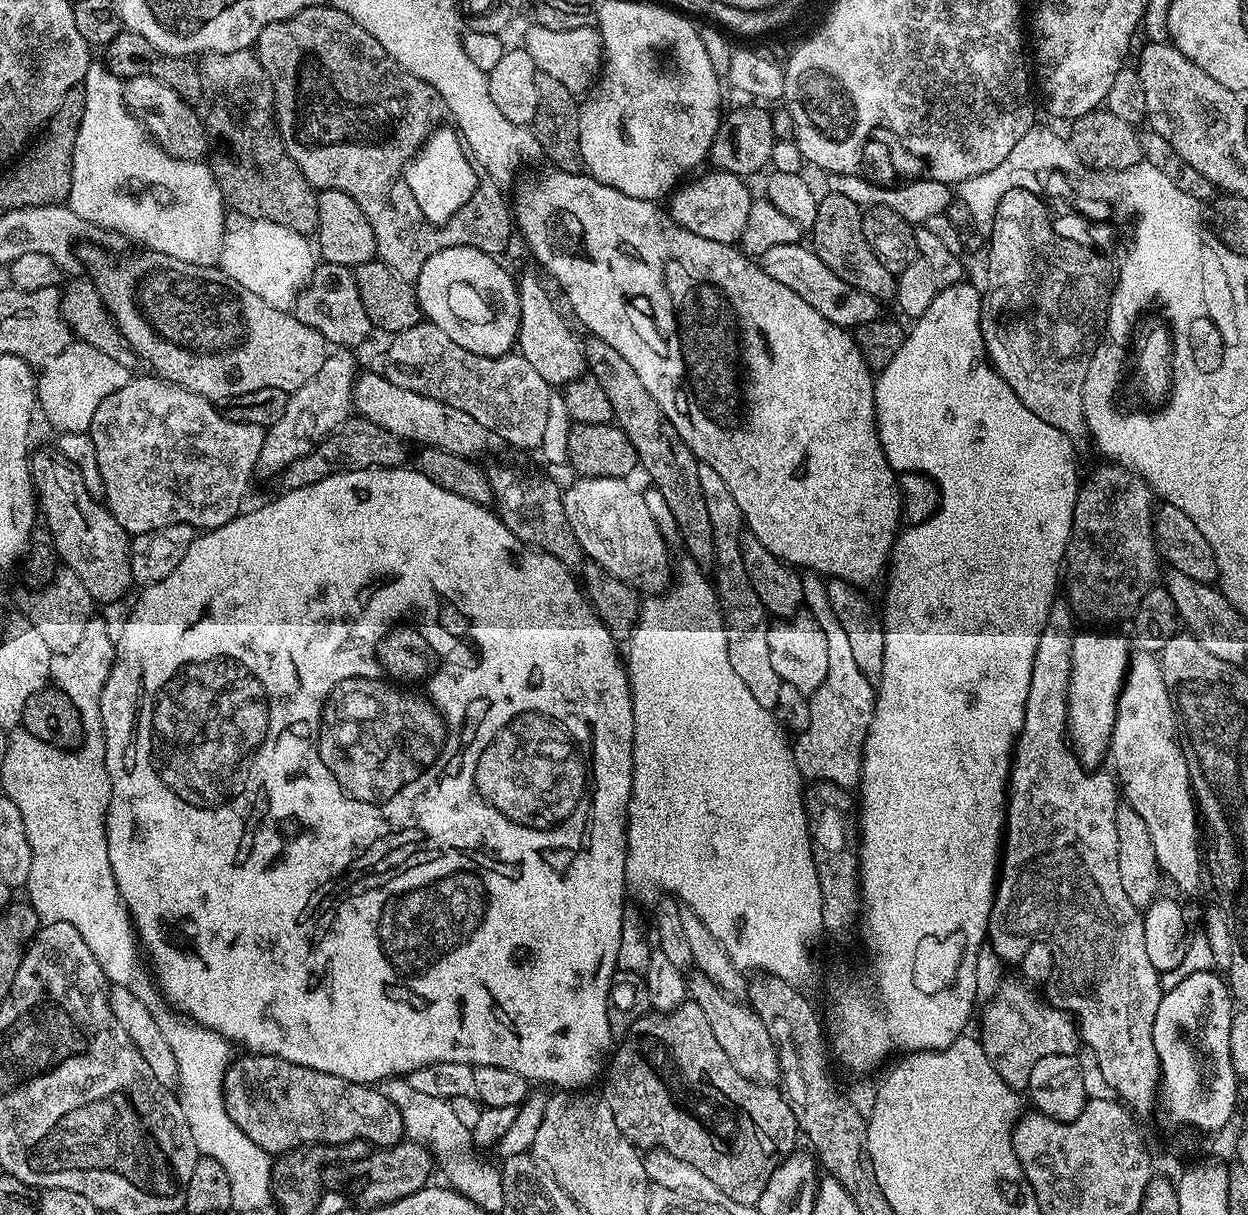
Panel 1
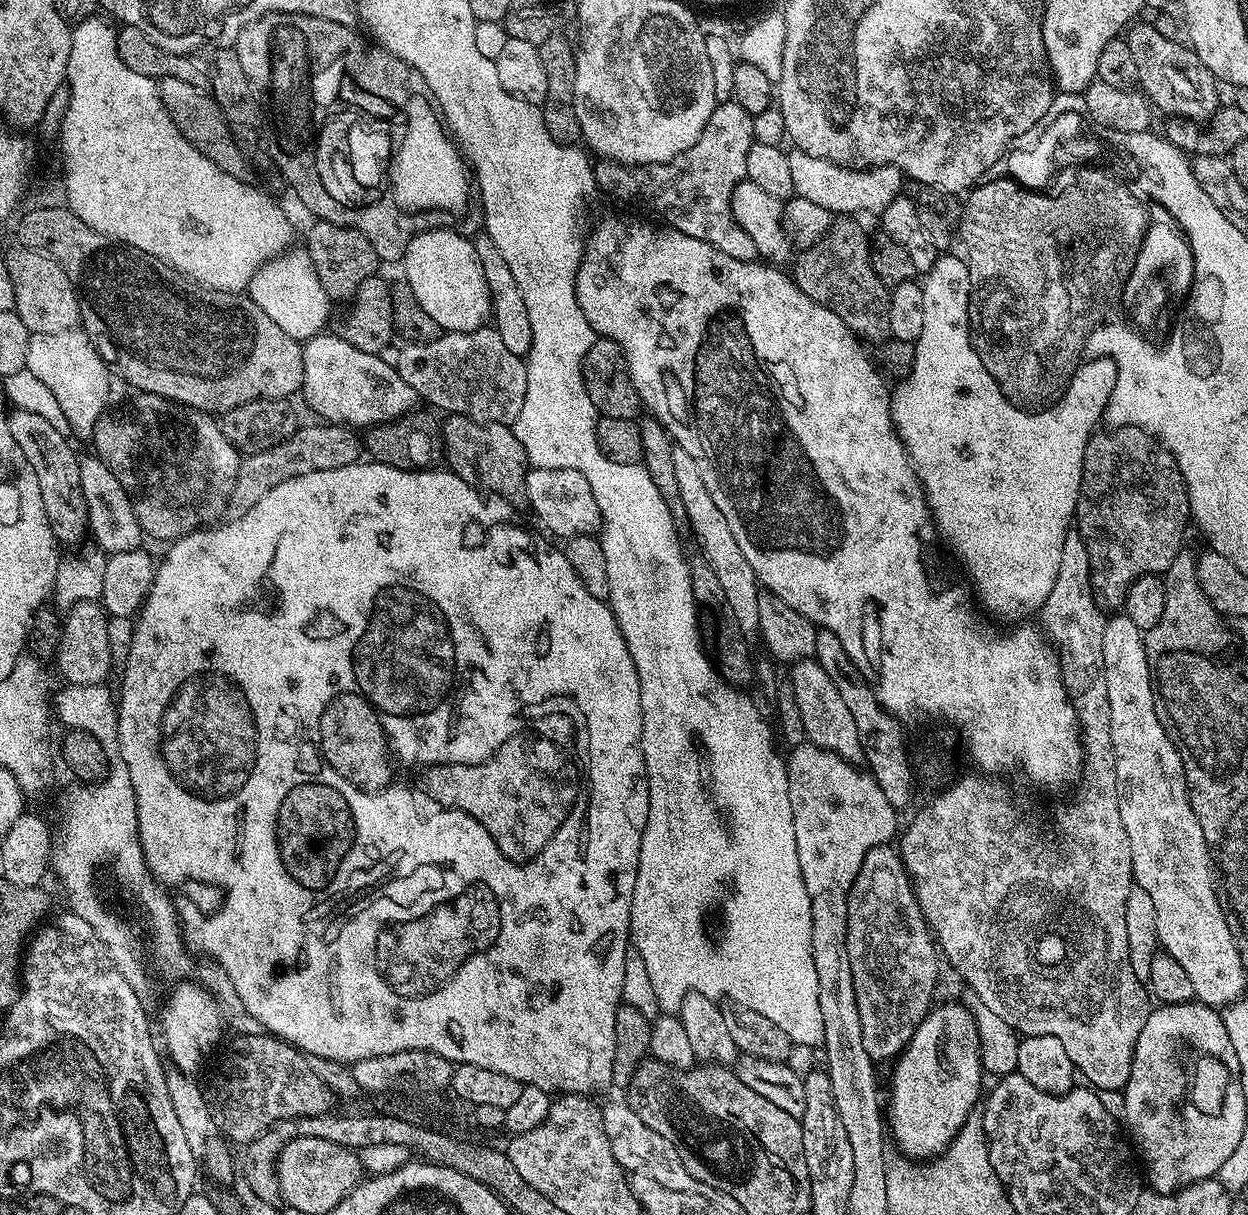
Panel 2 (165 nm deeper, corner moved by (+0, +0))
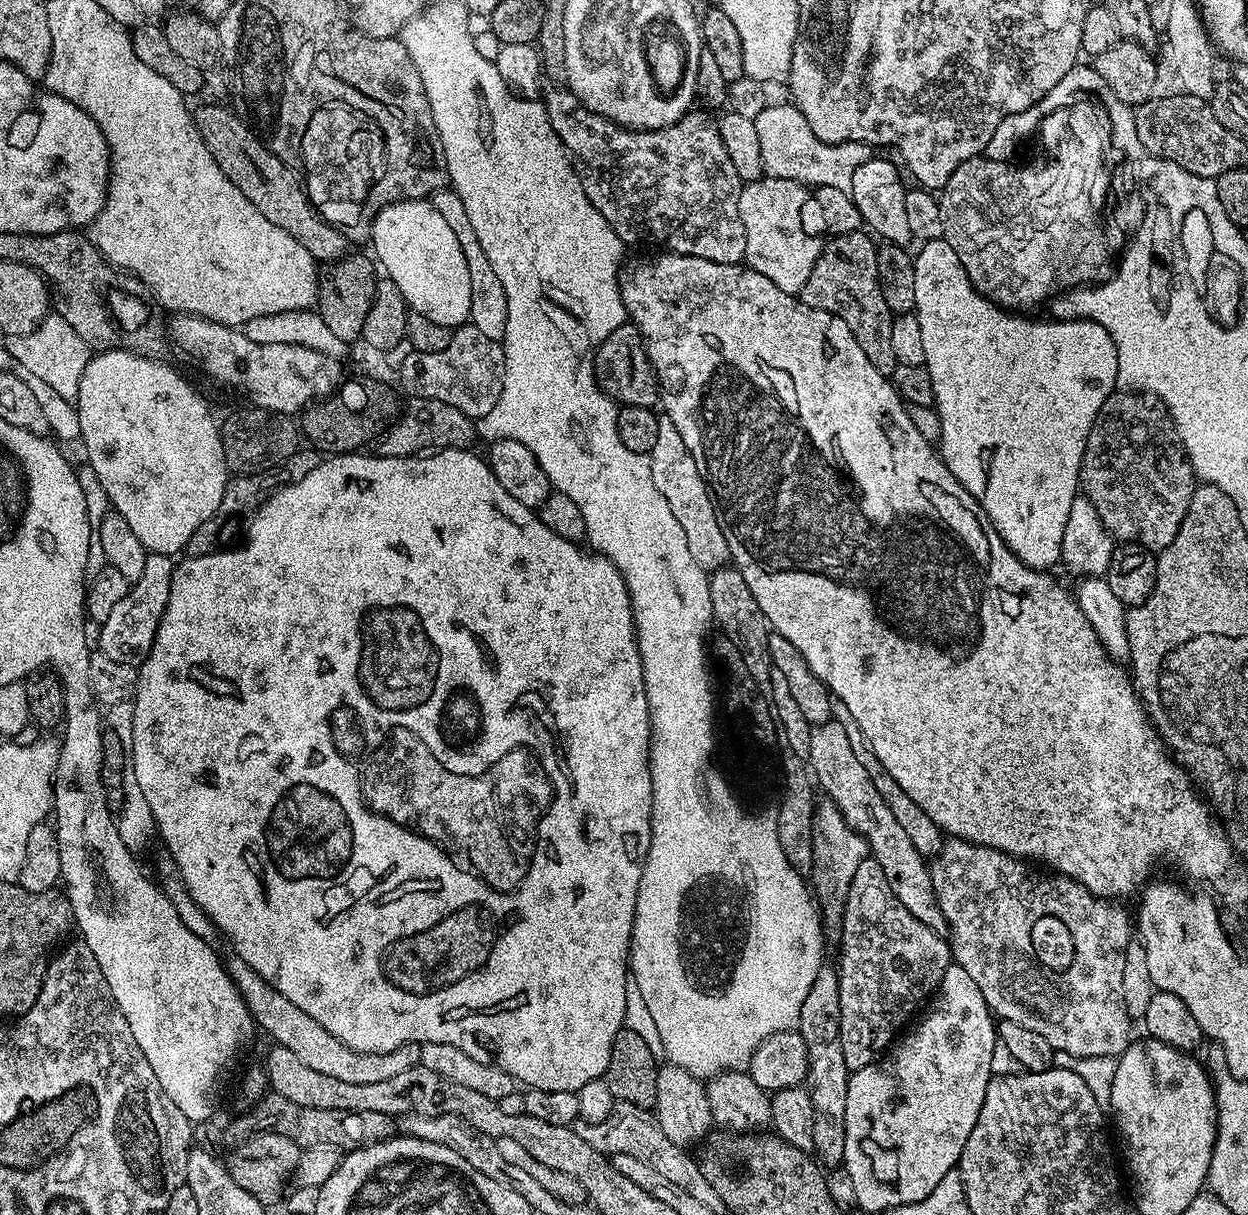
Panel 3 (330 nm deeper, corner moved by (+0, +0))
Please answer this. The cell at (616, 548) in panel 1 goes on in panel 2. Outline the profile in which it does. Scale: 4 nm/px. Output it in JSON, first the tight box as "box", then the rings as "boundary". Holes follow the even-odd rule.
{"box":[523,467,600,538],"boundary":[[[529,467],[524,473],[523,495],[528,496],[533,514],[559,538],[583,536],[600,528],[600,511],[592,497],[592,487],[578,470]]]}

